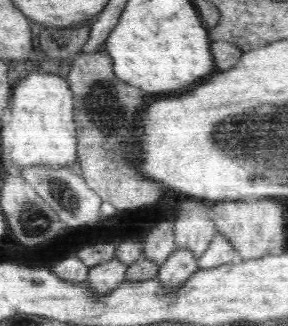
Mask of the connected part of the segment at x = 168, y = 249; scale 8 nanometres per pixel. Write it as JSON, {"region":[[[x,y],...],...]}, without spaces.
{"region":[[[174,221],[157,222],[142,244],[143,258],[161,266],[177,250],[175,240]]]}

